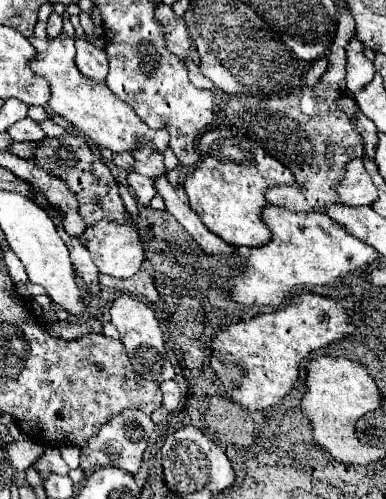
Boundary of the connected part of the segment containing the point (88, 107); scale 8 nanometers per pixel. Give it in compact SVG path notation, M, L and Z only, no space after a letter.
M58 35L54 39L48 39L48 51L34 55L30 61L30 69L36 75L42 75L50 83L50 91L52 91L52 97L48 101L50 109L56 115L64 117L66 121L70 121L76 129L80 129L88 139L92 139L100 147L108 147L116 153L132 151L138 147L140 137L148 137L162 153L168 147L168 133L164 129L160 131L148 129L142 123L142 119L122 99L118 99L106 85L82 77L82 73L74 65L74 41L70 39L72 37L68 35Z

